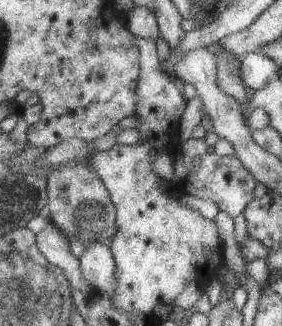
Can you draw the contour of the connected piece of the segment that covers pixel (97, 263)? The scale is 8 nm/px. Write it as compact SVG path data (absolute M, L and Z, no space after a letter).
M95 240L89 244L89 247L85 247L80 260L83 277L92 286L106 293L114 305L114 291L118 286L115 281L118 263L111 246Z

